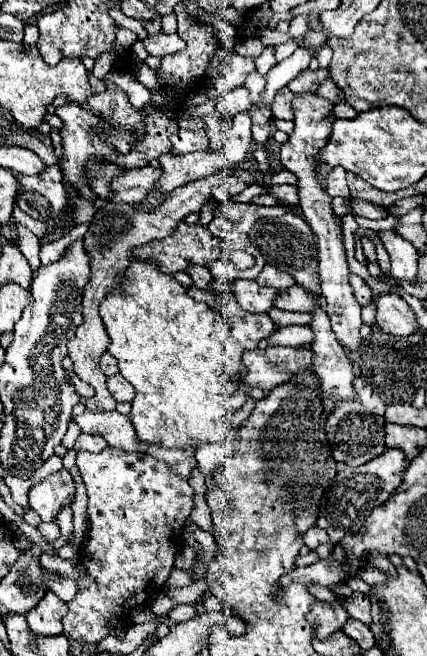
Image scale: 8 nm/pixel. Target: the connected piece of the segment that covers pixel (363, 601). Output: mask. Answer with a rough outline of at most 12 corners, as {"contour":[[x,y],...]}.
{"contour":[[353,594],[347,598],[351,618],[369,626],[369,596]]}

